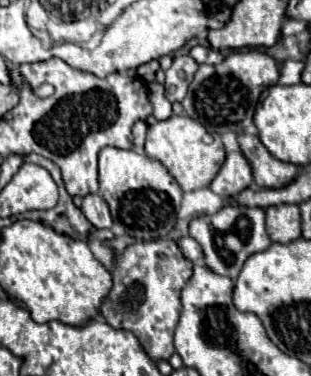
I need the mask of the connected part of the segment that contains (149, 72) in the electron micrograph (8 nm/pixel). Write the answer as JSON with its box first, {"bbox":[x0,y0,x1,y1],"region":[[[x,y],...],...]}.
{"bbox":[138,60,160,82],"region":[[[156,60],[146,62],[146,64],[142,64],[142,66],[138,68],[138,76],[140,76],[144,82],[154,82],[158,68],[160,68],[160,64],[158,64]]]}

